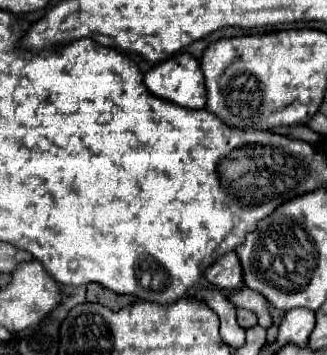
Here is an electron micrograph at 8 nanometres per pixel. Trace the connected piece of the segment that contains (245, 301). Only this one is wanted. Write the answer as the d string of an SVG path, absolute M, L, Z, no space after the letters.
M242 288L242 290L236 290L236 292L228 292L228 300L236 306L236 308L248 308L252 310L254 314L258 314L258 324L262 328L270 328L272 326L272 318L268 314L268 302L262 294L250 290L250 288Z

